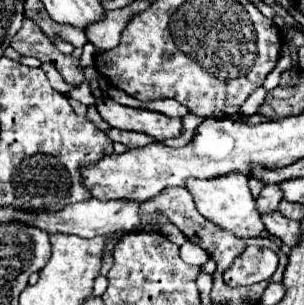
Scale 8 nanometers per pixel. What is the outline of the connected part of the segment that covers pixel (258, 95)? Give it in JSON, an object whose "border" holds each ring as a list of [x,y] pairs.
{"border":[[[263,87],[257,88],[242,104],[239,113],[245,116],[255,114],[263,104],[266,94],[267,91]]]}

